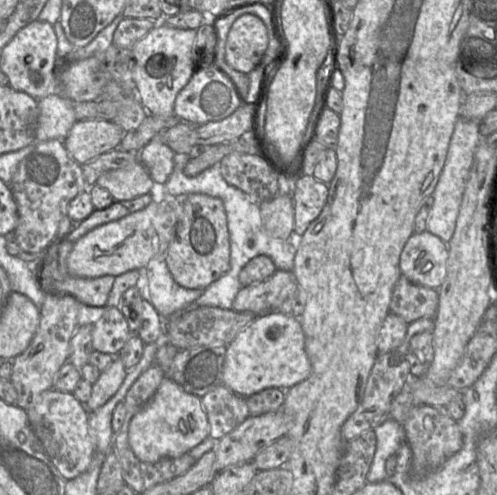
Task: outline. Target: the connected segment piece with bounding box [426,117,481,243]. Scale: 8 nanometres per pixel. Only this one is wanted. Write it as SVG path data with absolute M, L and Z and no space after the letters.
M459 117L449 143L446 161L433 192L434 203L427 218L426 231L448 243L453 236L463 193L473 163L475 149L481 141L480 121Z

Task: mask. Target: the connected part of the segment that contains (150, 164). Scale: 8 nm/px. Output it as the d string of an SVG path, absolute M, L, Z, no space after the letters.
M154 137L138 154L140 162L149 172L155 184L164 185L174 170L173 150Z

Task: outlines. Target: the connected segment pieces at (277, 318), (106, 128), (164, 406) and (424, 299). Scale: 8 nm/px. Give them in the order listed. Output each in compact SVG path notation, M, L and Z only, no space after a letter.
M270 311L256 316L227 345L222 384L239 396L249 397L268 388L288 390L306 380L311 372L298 318Z
M112 120L76 121L63 139L70 157L82 165L99 155L117 149L125 131Z
M165 377L153 397L132 418L128 441L134 455L143 462L155 463L165 458L178 458L209 437L210 425L201 397L187 393L176 382Z
M401 275L390 302L390 313L410 324L423 317L434 317L438 310L438 289L413 283Z

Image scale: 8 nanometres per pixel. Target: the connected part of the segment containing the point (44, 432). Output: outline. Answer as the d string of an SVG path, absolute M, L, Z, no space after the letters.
M50 389L42 392L27 410L31 428L61 475L73 479L83 473L94 453L93 437L89 433L89 411L72 393Z

